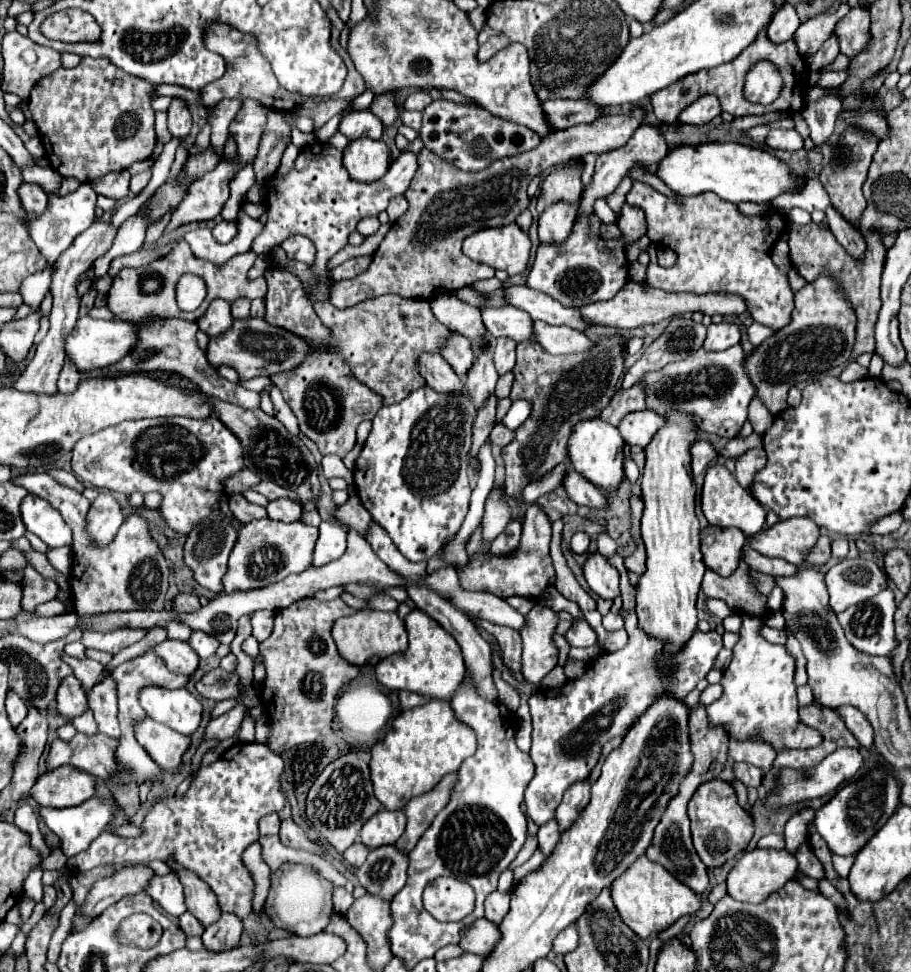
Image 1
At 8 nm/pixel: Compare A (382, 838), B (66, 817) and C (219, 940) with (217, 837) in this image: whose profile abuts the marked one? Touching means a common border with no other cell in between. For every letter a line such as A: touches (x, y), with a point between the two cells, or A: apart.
A: apart
B: touches (88, 846)
C: touches (234, 913)

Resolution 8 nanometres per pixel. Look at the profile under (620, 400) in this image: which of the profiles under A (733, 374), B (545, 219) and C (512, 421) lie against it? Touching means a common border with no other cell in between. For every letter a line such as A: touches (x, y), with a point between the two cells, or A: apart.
A: touches (645, 392)
B: apart
C: apart

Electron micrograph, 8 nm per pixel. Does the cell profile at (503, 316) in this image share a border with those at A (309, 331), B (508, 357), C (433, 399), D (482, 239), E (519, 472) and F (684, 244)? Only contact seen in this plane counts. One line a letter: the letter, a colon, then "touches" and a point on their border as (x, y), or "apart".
A: apart
B: touches (507, 338)
C: apart
D: apart
E: touches (525, 341)
F: apart

